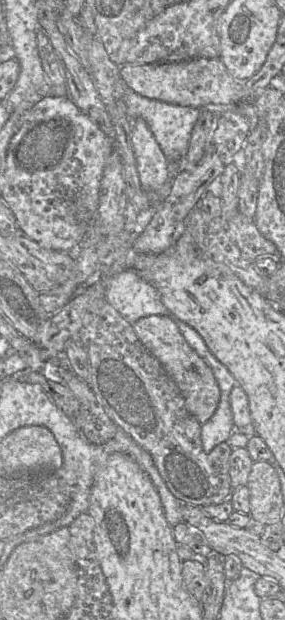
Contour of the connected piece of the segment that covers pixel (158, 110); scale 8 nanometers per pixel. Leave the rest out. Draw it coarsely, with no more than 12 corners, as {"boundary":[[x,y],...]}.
{"boundary":[[128,87],[130,120],[148,124],[169,164],[184,169],[200,108],[149,99]]}

